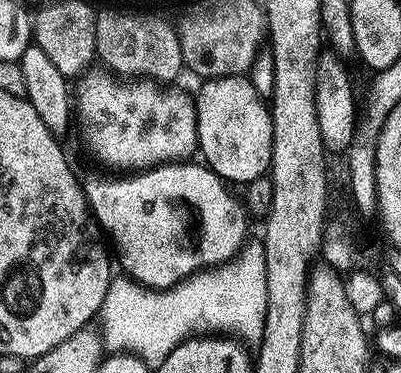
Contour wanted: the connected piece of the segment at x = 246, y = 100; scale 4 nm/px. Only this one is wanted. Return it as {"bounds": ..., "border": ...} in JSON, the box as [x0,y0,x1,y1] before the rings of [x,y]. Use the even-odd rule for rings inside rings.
{"bounds":[194,75,274,183],"border":[[[246,75],[211,77],[201,84],[194,101],[198,128],[197,152],[202,153],[201,160],[227,183],[245,183],[267,176],[274,142],[270,105],[256,95],[256,87],[252,87]]]}

